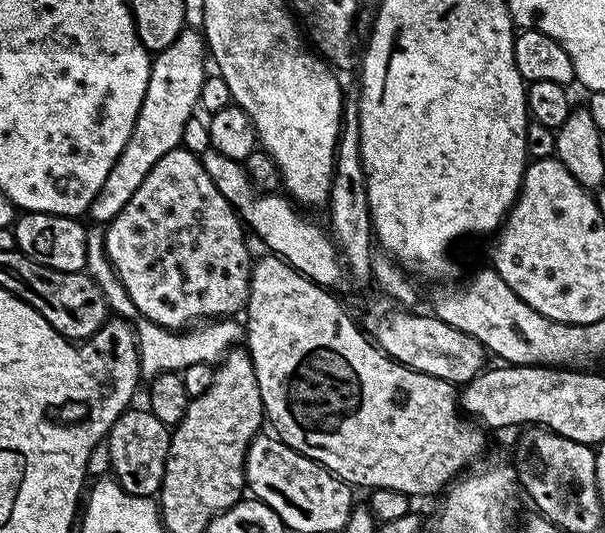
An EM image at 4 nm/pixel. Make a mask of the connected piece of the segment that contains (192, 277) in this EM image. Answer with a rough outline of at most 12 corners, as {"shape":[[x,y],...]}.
{"shape":[[199,155],[154,162],[106,225],[163,328],[247,305],[245,225]]}

